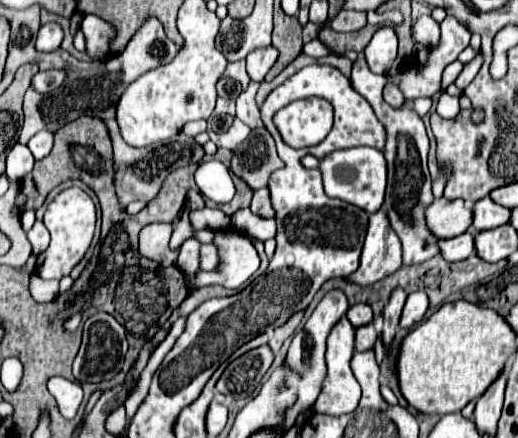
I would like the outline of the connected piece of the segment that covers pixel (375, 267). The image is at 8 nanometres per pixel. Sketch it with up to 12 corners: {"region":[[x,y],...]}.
{"region":[[384,210],[370,214],[360,266],[346,280],[366,288],[402,268]]}

